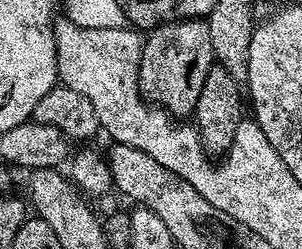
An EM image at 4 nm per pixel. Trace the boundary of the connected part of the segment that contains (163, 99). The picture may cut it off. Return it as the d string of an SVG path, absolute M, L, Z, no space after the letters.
M170 19L145 34L142 58L138 64L138 89L145 100L159 109L165 109L179 119L186 119L193 114L200 99L200 87L204 87L204 79L215 64L206 21Z

